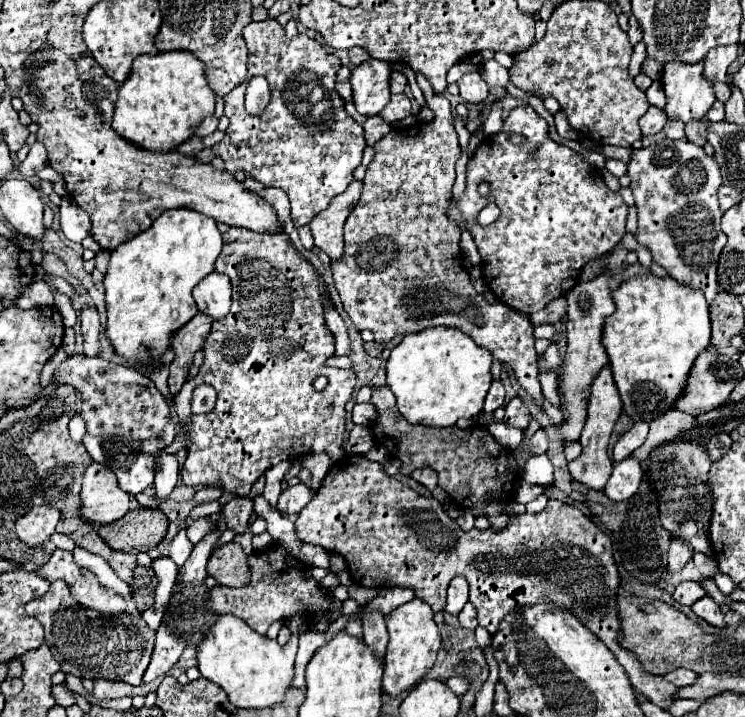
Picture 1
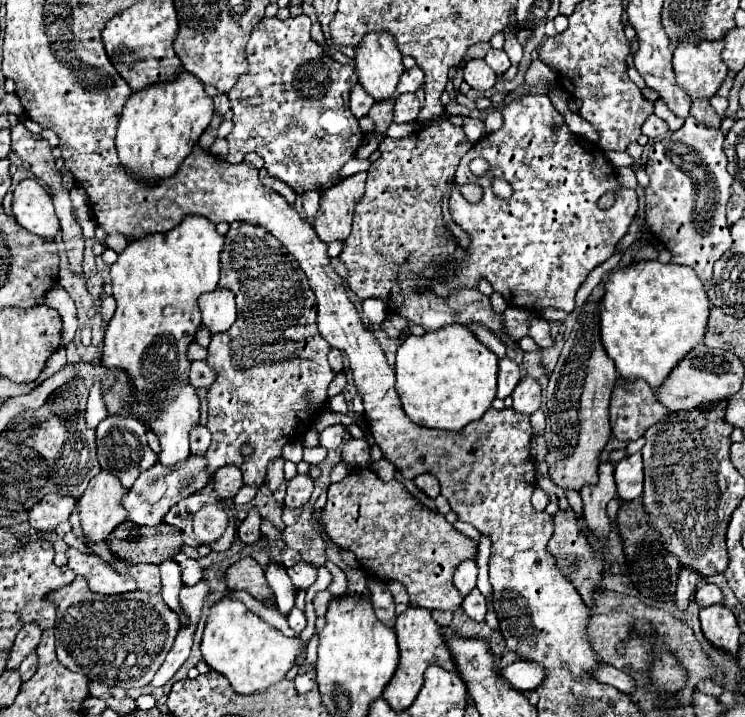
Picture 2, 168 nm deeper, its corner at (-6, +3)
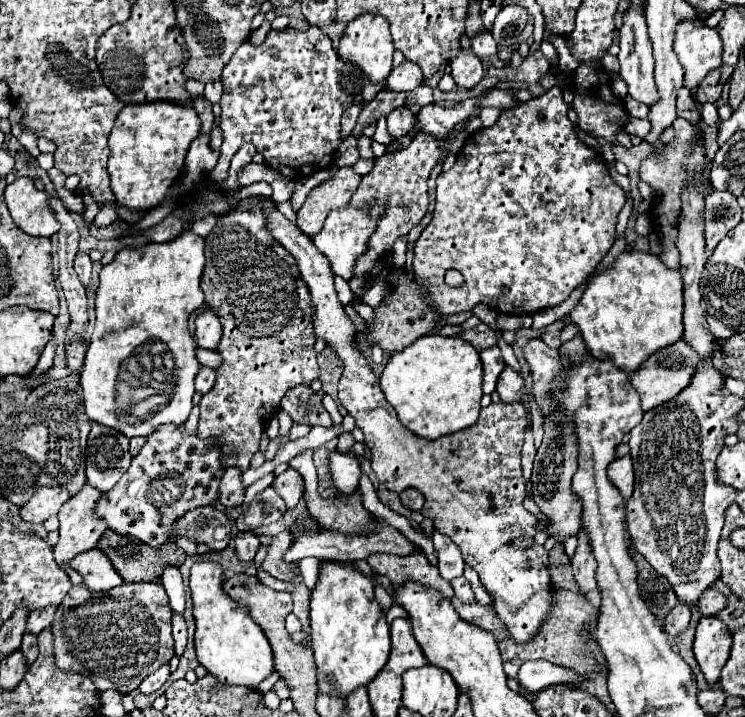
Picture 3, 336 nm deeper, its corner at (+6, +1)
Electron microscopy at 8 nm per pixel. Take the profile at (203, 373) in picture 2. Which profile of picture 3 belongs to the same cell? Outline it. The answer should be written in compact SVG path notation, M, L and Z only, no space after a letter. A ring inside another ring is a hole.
M200 368L198 374L196 374L196 392L206 394L212 386L214 386L214 380L212 380L212 368Z

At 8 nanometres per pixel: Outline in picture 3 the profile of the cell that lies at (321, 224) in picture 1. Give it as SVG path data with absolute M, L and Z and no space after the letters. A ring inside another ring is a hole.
M340 168L334 178L322 182L306 196L306 202L296 214L296 226L306 236L316 236L322 230L326 216L350 202L350 196L354 194L358 184L360 176L352 168Z

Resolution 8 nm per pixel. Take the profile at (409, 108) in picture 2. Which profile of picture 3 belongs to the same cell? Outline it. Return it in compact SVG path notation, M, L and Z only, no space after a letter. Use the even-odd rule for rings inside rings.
M400 106L396 110L392 110L388 116L386 116L386 122L388 122L388 132L392 138L400 138L404 136L412 124L414 124L414 114L410 112L408 106Z

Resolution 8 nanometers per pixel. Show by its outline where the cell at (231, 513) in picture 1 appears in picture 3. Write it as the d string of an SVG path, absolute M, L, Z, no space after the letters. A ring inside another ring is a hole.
M238 532L234 536L234 550L240 560L254 560L258 546L260 546L260 538L252 532Z

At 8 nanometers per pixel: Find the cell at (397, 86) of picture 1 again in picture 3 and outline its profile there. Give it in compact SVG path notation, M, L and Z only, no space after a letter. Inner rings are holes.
M402 62L386 78L386 88L390 92L410 92L416 86L420 86L422 82L424 82L424 78L422 78L420 66L416 66L414 62Z

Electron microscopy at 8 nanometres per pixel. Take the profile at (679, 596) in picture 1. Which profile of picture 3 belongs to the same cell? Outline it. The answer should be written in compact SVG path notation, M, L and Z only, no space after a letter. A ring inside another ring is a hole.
M706 588L696 604L698 612L704 616L716 616L724 606L726 606L726 598L714 588Z

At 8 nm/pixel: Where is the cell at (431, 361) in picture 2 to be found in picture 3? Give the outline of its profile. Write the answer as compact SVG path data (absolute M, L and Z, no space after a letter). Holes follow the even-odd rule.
M422 336L414 344L406 346L402 352L394 352L380 376L382 392L386 394L386 400L392 404L392 408L398 414L398 420L412 430L414 434L436 440L446 434L454 434L458 430L464 430L472 426L478 420L480 412L480 398L482 398L482 362L478 350L464 342L458 336Z

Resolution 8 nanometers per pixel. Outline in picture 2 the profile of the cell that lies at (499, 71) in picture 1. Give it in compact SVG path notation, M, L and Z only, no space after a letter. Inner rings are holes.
M490 48L484 60L488 62L488 66L490 66L496 74L504 74L504 72L510 68L510 60L508 60L508 56L506 56L506 52L504 52L504 50Z

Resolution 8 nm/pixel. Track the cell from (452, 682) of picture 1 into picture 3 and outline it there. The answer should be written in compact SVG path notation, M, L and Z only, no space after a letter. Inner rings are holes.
M530 660L524 662L518 670L518 682L528 688L530 692L538 692L546 686L552 684L582 684L582 676L572 670L572 668L564 668L558 664L552 664L548 660Z

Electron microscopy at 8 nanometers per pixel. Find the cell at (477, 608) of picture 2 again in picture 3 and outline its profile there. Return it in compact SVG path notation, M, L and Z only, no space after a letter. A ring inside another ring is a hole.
M464 576L456 578L456 582L450 582L452 588L454 588L454 596L464 602L464 604L474 604L474 594L472 594L472 588L468 584L468 580Z

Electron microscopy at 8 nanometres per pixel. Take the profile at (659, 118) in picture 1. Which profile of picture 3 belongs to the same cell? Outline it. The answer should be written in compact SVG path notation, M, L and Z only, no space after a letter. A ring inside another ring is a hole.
M630 118L628 126L626 126L628 134L636 134L640 138L646 138L650 130L652 130L652 124L648 120L638 120L638 118Z

